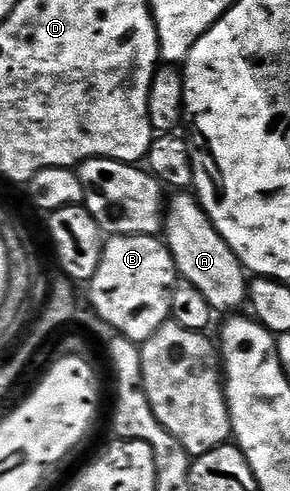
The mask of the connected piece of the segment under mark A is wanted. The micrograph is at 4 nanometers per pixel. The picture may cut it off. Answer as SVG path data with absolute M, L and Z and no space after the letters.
M176 193L167 200L162 238L168 244L168 252L176 266L179 278L194 285L206 301L210 301L213 312L236 313L245 306L248 298L249 276L240 258L226 245L226 241L214 229L210 217L202 209L200 200L192 193Z

